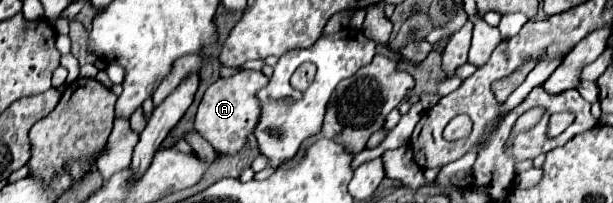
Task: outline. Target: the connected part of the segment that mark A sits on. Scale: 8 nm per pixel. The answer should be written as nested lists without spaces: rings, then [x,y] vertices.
[[[237,72],[229,78],[219,78],[215,84],[211,84],[199,104],[199,112],[195,118],[195,130],[221,154],[235,154],[239,152],[247,138],[253,134],[253,128],[257,124],[261,106],[255,98],[257,90],[267,84],[267,78],[261,72]]]

